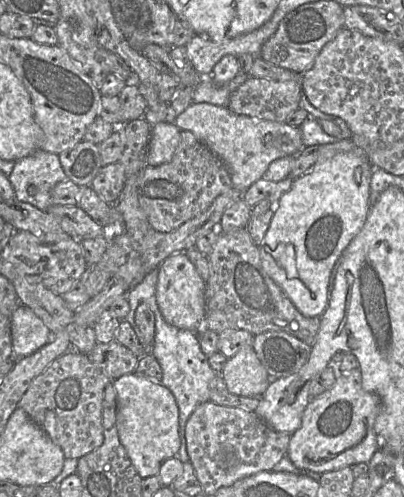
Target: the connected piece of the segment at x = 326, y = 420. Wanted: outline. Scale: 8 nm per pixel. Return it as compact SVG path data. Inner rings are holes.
M359 368L339 374L332 387L308 403L300 427L290 437L286 456L297 468L317 473L368 463L378 450L374 424L381 407L380 397L362 388Z

